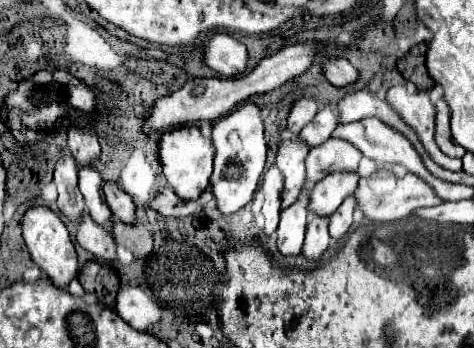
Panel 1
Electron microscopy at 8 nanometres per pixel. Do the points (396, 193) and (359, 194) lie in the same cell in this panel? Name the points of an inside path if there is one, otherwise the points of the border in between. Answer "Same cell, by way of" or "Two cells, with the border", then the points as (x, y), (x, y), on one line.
Same cell, by way of (378, 197)

